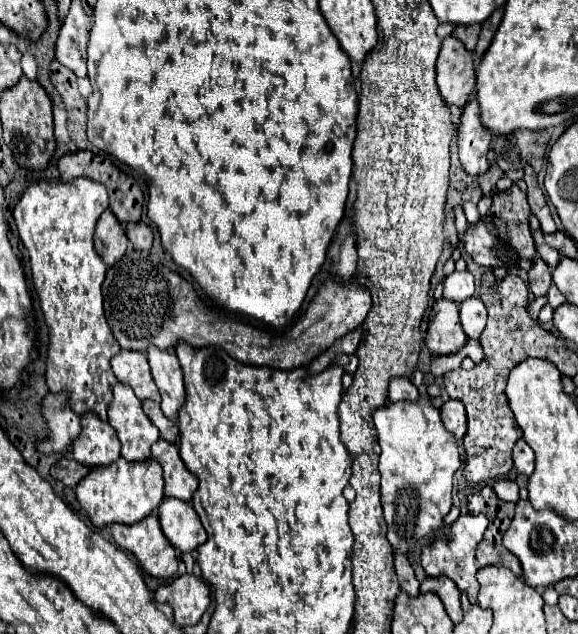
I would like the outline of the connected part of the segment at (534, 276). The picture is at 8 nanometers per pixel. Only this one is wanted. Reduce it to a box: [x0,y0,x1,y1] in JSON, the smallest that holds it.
[529,257,553,297]

